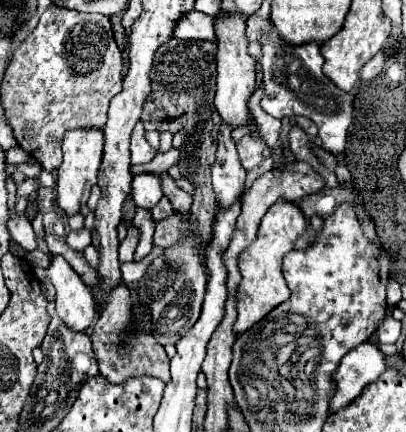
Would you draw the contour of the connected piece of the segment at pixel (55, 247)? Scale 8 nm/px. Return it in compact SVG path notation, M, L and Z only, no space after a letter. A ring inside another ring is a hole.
M44 234L48 252L52 256L62 256L76 272L78 276L88 284L96 304L100 306L100 318L98 322L92 326L92 350L98 362L98 372L112 384L120 384L126 382L132 376L156 376L162 382L168 384L168 356L164 352L164 348L154 340L154 336L150 336L146 330L138 330L134 326L134 310L132 310L132 296L130 290L124 282L120 282L120 286L116 286L116 290L112 292L104 292L100 288L100 274L96 274L96 268L92 268L82 252L72 250L64 240L56 240L52 234Z

